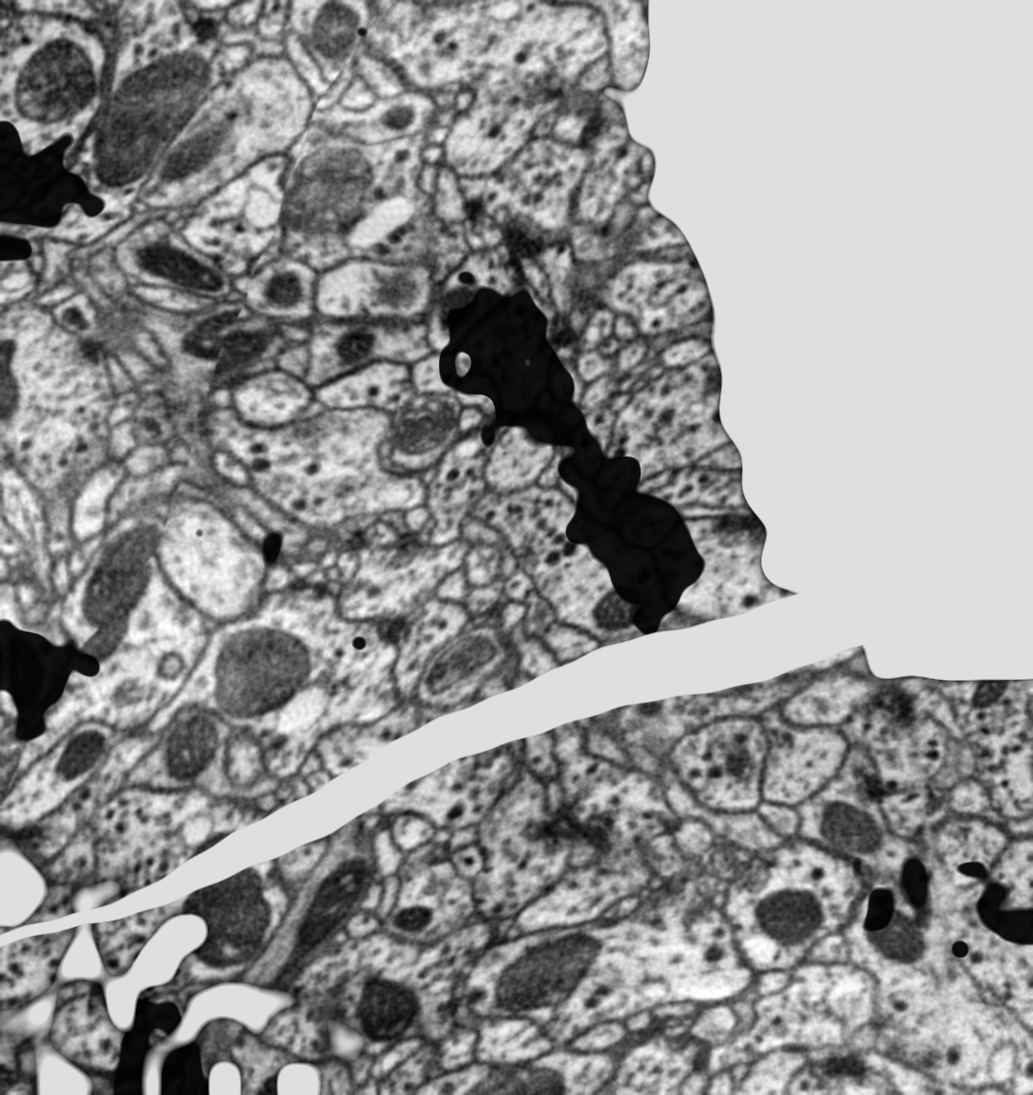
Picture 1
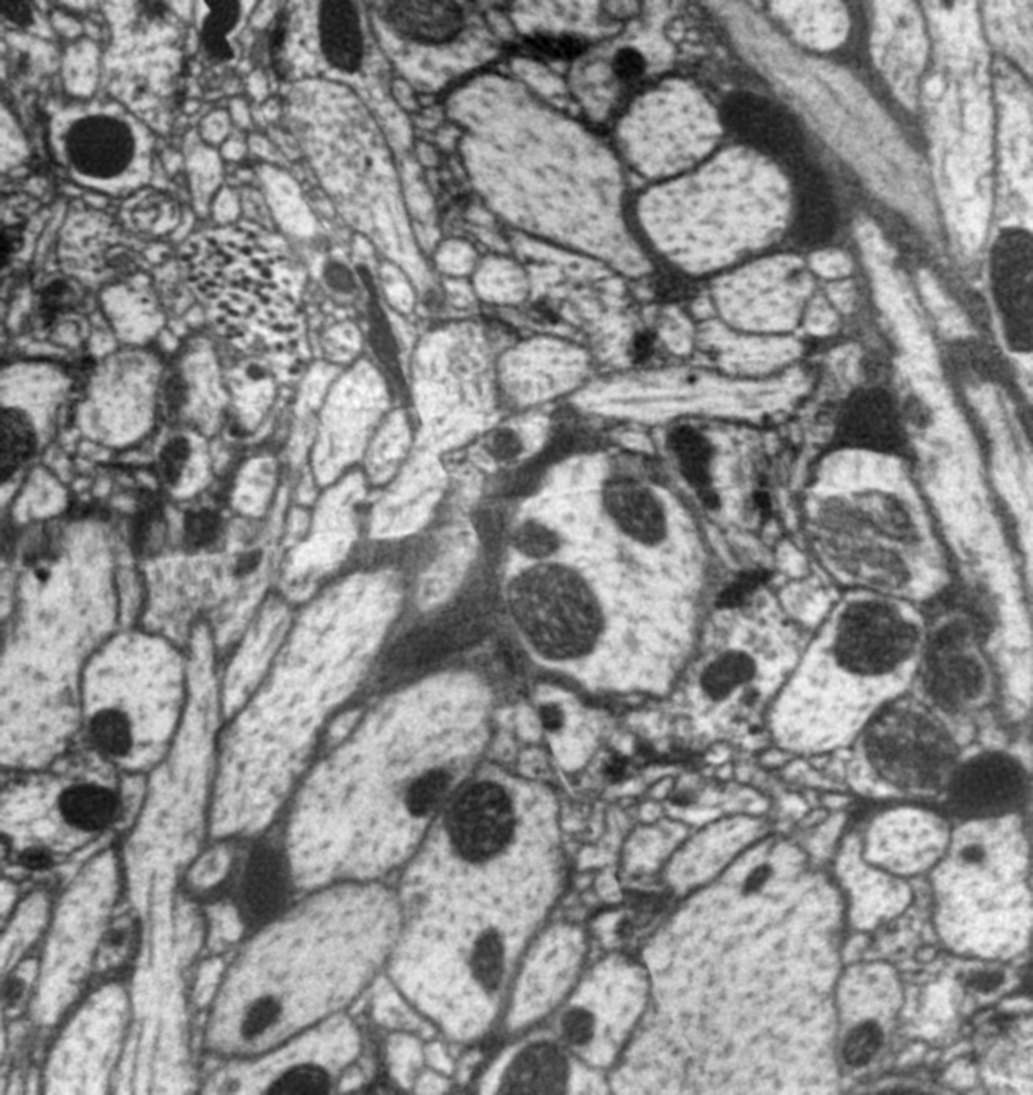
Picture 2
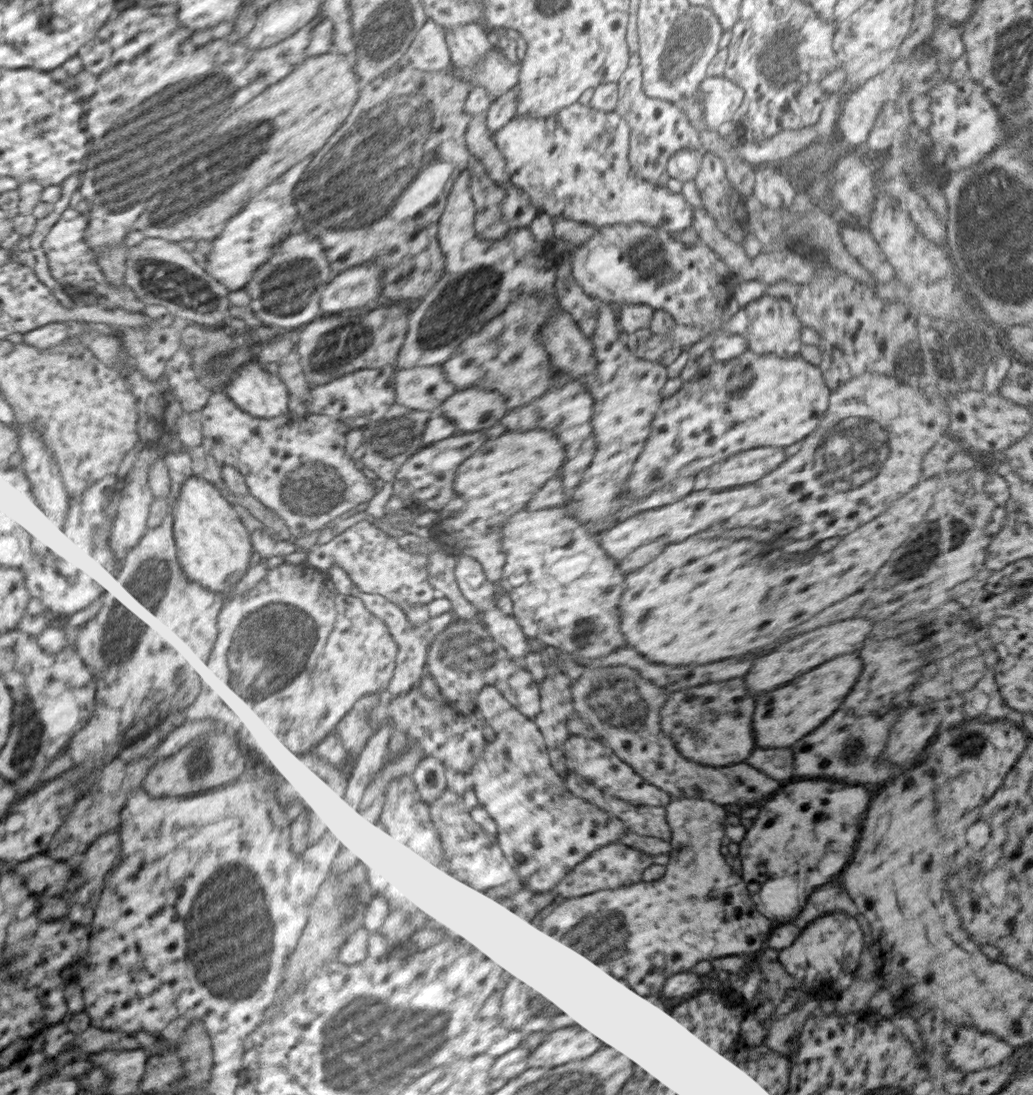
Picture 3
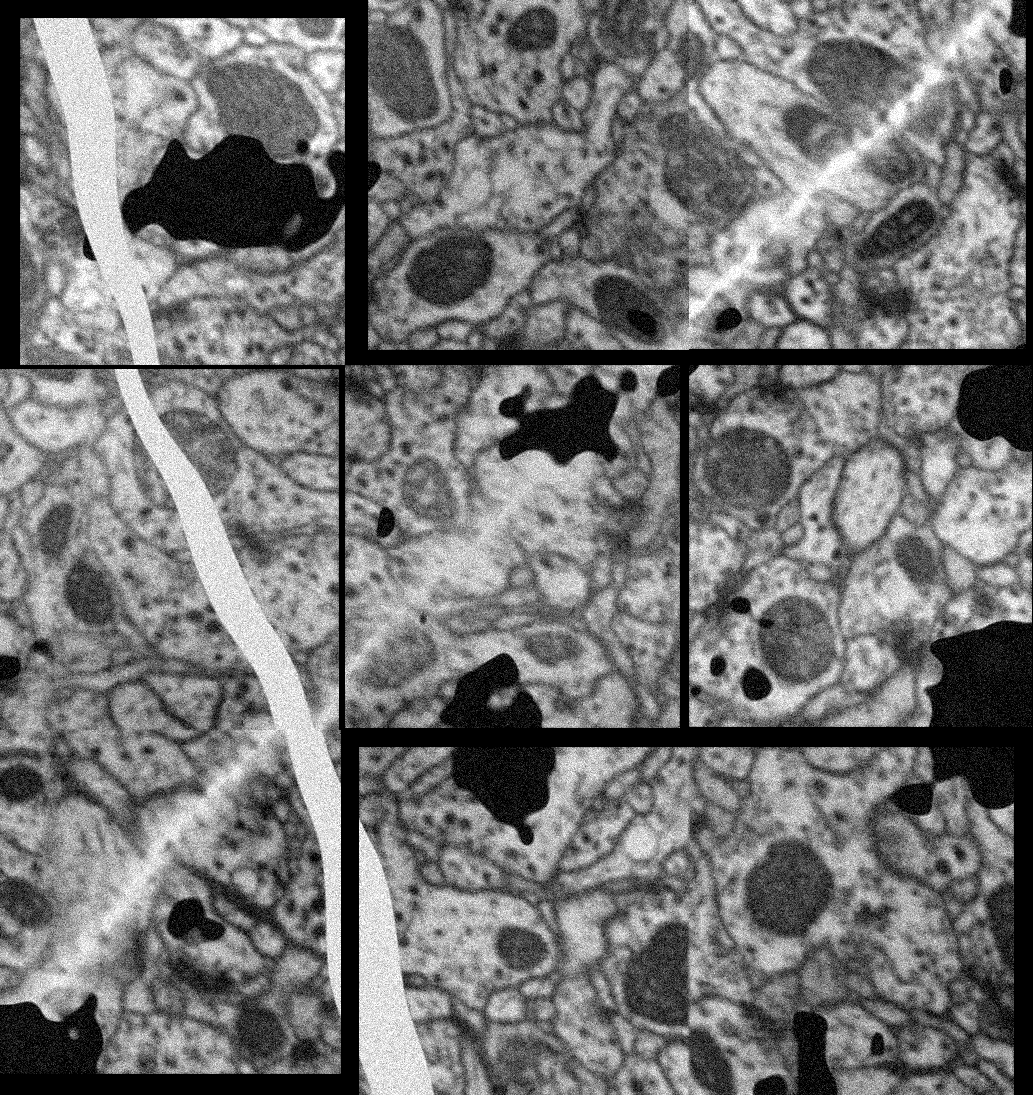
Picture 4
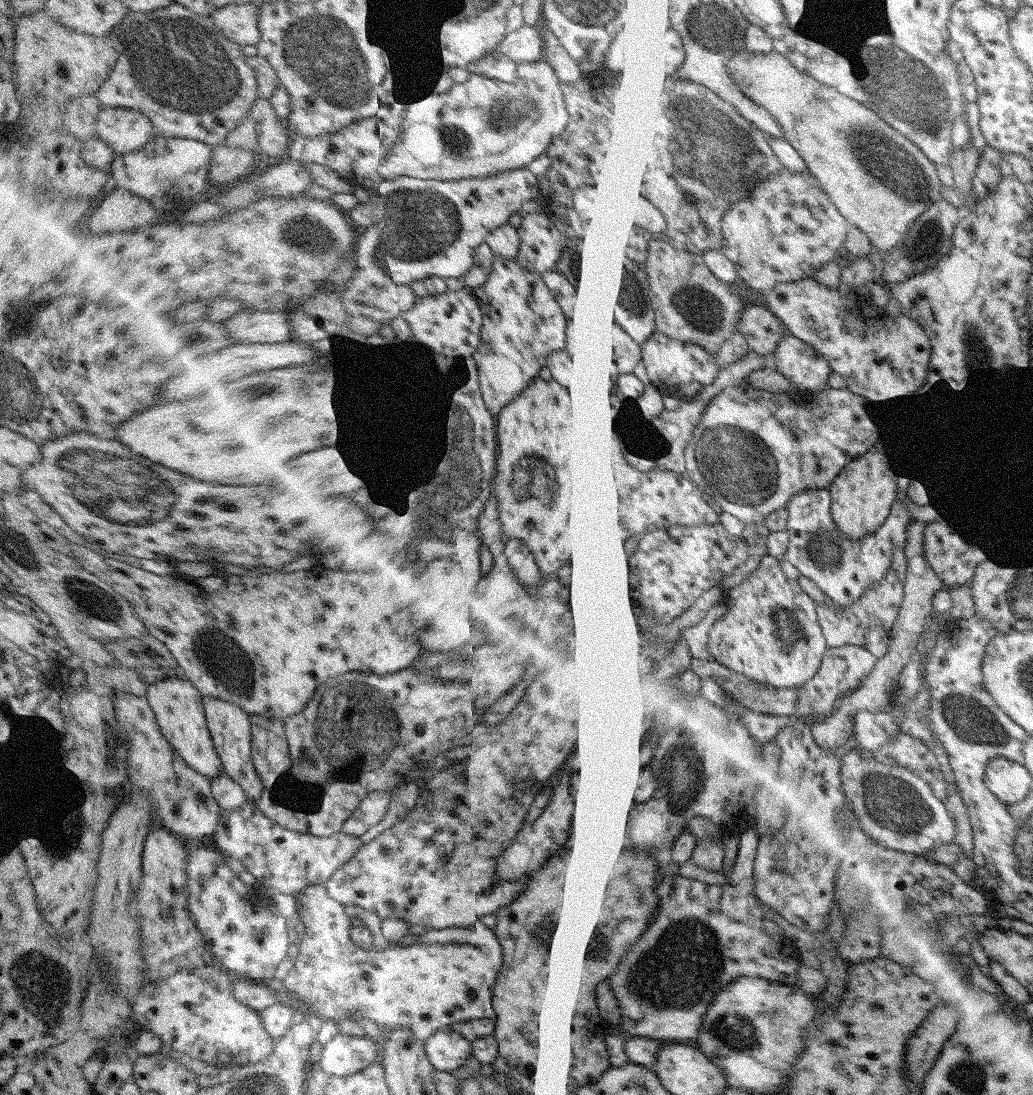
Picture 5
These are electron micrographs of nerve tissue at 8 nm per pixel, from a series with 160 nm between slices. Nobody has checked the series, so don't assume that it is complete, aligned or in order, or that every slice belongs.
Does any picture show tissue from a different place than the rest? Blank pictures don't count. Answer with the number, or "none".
2

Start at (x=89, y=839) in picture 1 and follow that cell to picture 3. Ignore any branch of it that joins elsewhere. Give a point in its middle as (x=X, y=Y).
(x=97, y=861)

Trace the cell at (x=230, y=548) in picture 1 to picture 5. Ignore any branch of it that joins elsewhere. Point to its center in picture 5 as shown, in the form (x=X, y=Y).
(x=861, y=501)

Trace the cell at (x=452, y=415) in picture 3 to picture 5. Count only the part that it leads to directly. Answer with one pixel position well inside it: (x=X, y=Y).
(x=564, y=368)

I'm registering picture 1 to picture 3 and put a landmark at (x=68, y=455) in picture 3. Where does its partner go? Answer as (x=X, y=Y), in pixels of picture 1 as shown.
(x=33, y=427)

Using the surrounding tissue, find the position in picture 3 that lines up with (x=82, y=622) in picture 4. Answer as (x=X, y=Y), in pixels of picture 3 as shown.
(x=914, y=587)

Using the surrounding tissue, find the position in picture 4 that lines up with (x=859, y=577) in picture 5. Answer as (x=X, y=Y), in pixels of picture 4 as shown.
(x=881, y=560)

